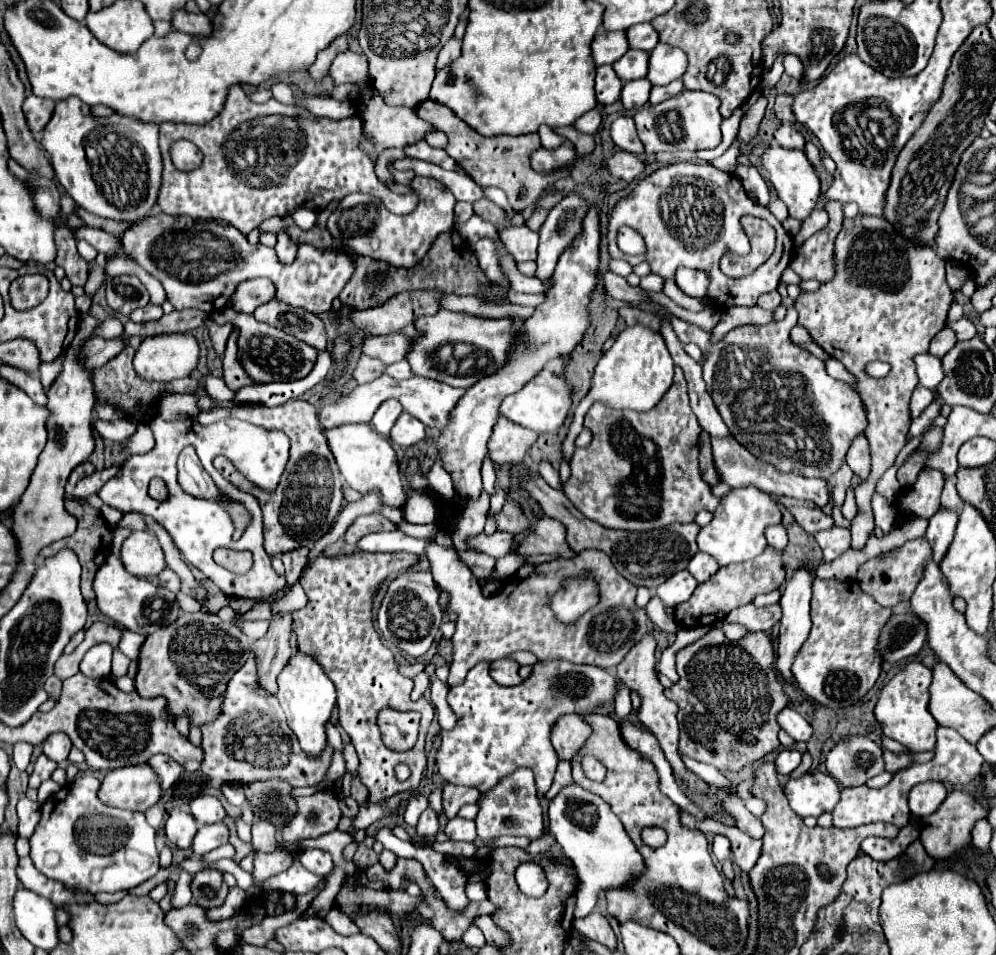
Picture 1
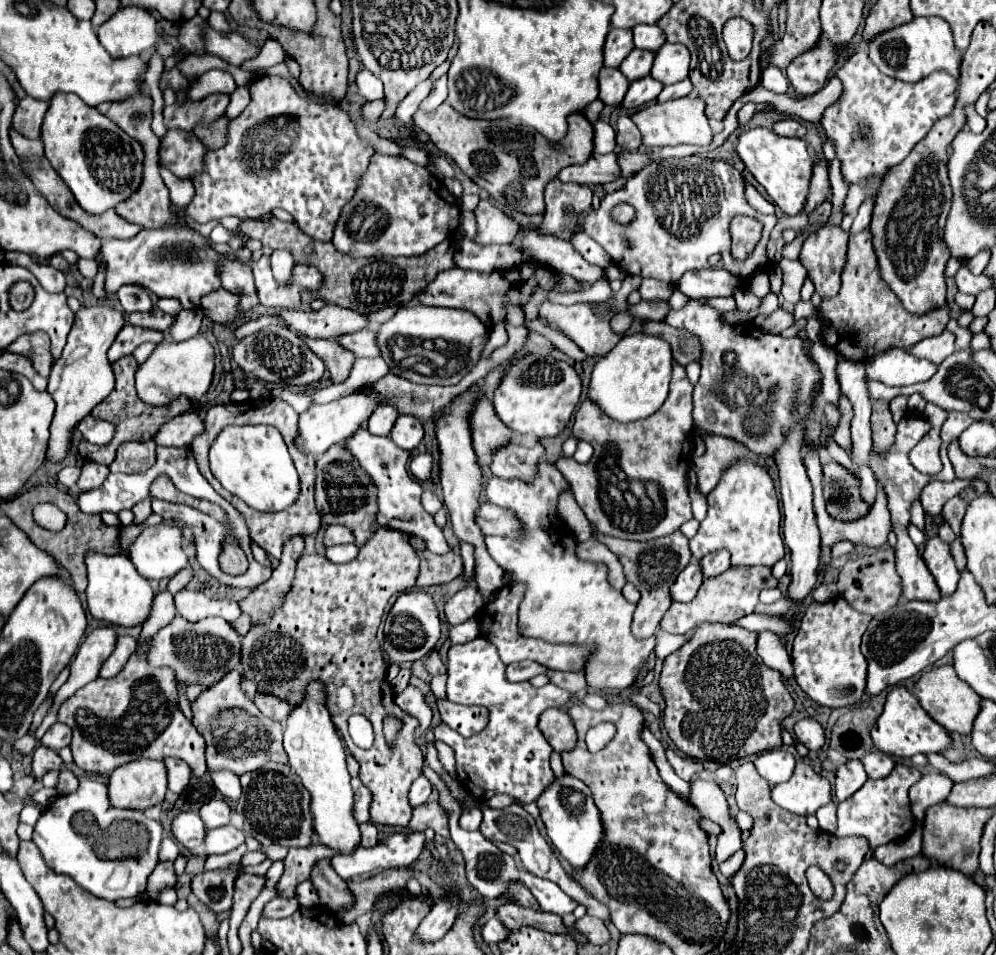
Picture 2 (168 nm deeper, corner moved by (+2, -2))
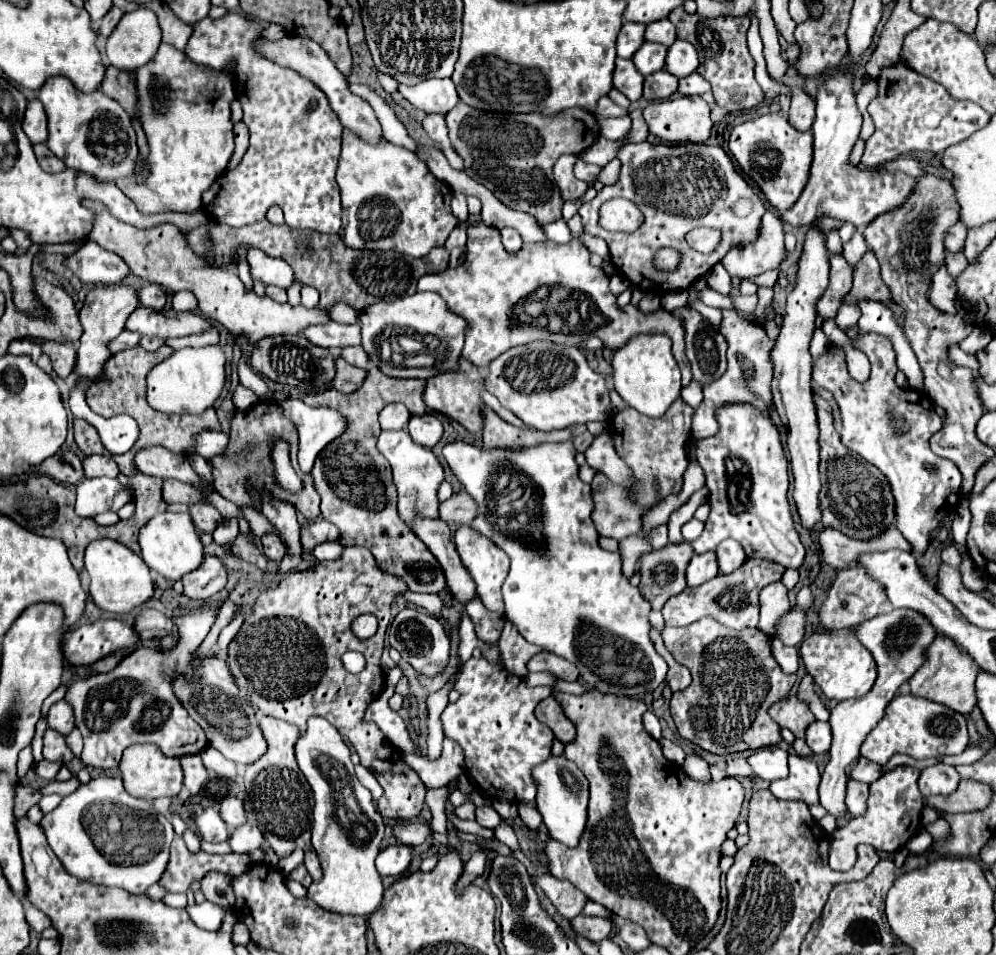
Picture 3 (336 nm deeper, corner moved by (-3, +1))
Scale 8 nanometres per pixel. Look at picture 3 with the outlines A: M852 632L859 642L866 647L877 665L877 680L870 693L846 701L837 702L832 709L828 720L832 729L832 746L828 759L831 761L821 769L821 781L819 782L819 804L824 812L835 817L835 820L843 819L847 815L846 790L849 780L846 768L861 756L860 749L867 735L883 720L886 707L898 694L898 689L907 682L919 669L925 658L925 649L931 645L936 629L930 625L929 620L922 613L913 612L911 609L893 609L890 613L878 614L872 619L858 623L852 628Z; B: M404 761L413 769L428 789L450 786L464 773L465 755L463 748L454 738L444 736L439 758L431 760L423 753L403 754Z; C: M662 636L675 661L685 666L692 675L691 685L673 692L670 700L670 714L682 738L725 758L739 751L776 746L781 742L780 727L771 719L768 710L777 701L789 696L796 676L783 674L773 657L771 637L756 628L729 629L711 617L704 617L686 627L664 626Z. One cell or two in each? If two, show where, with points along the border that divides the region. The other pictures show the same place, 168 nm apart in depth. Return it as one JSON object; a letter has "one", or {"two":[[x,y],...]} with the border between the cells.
{"A":"one","B":"one","C":"one"}

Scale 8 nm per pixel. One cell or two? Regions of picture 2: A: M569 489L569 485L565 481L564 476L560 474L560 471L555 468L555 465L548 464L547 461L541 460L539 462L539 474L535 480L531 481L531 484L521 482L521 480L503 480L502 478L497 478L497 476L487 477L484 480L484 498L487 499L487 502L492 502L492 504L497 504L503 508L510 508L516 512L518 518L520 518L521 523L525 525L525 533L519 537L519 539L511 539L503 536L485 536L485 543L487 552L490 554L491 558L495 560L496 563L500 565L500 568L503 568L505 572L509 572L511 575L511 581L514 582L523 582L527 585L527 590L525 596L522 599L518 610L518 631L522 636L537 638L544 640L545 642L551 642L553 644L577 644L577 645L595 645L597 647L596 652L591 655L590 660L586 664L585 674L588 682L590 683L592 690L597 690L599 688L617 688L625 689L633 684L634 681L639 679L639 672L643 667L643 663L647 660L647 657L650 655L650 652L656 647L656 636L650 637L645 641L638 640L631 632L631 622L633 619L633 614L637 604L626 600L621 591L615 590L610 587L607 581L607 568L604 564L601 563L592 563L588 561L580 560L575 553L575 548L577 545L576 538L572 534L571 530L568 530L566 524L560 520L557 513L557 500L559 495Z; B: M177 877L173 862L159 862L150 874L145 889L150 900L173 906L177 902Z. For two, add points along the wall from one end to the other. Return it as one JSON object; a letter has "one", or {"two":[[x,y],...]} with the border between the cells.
{"A":"one","B":{"two":[[175,885],[168,884],[162,887],[157,892],[157,900]]}}

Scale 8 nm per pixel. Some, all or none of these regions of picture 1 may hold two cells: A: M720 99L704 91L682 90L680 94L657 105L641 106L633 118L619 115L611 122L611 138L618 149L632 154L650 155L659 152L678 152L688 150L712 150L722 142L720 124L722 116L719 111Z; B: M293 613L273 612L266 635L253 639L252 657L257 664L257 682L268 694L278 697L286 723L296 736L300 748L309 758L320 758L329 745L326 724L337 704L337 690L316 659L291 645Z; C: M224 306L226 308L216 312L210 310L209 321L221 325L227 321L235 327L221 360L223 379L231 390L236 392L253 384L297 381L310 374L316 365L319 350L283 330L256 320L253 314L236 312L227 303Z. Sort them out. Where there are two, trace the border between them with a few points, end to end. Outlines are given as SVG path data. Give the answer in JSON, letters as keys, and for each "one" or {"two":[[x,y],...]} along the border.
{"A":{"two":[[633,118],[637,137],[643,145],[645,152]]},"B":{"two":[[296,650],[278,674],[276,695]]},"C":{"two":[[236,330],[236,353],[238,360],[254,383]]}}

